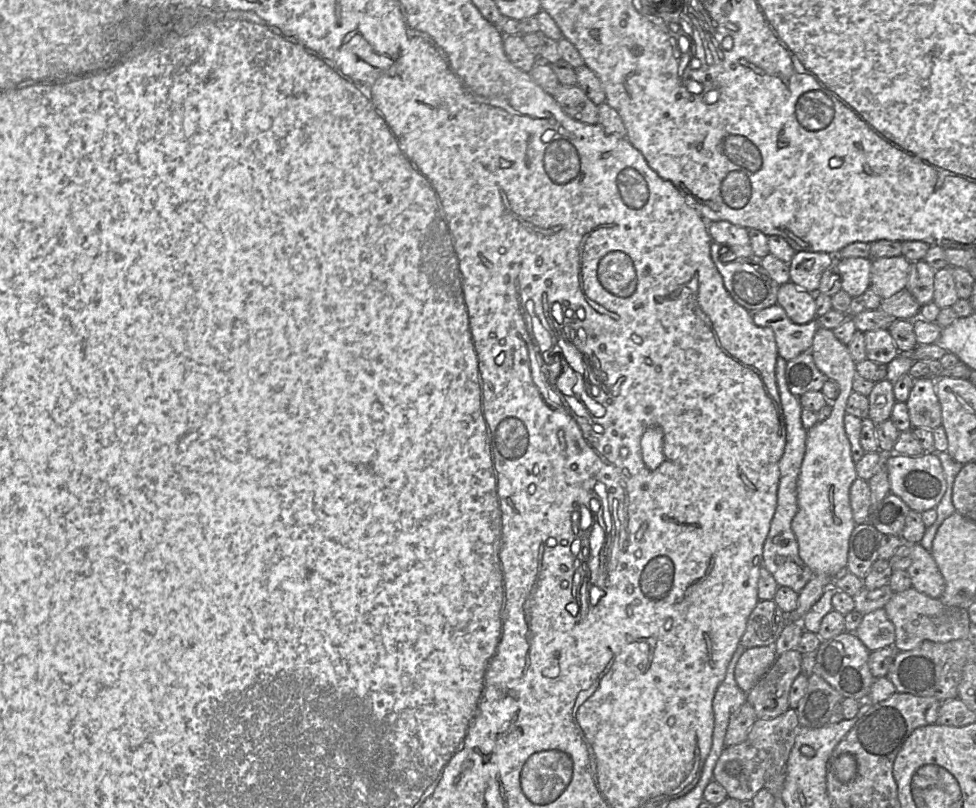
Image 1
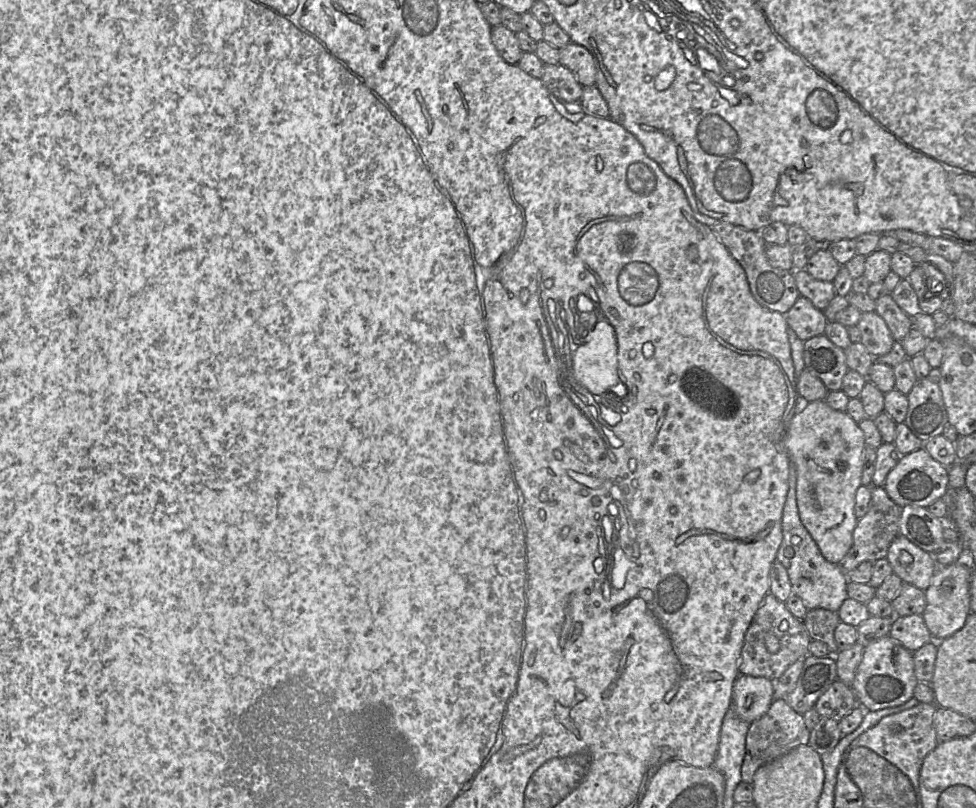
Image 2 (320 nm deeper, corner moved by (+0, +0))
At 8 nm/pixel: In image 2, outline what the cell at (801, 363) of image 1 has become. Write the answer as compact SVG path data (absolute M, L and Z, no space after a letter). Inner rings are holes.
M824 334L804 341L805 369L819 378L828 391L838 391L849 368L845 352Z

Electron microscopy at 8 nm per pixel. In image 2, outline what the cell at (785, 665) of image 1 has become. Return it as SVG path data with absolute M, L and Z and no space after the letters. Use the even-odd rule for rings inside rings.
M807 655L801 674L792 692L784 700L799 714L814 708L818 698L838 680L834 656Z

